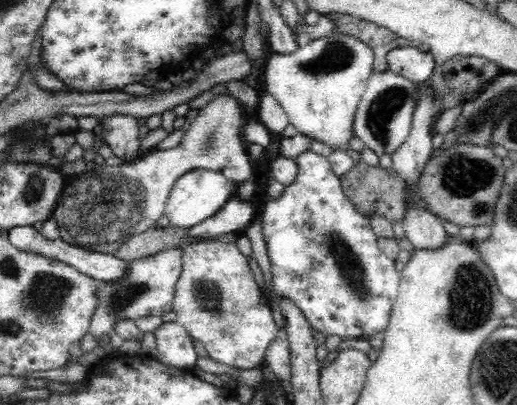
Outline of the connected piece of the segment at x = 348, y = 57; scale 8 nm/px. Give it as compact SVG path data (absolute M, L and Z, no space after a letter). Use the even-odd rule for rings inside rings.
M331 33L319 39L305 39L294 52L269 54L263 91L278 101L297 132L332 147L332 151L346 151L355 136L353 122L373 74L372 62L372 49L353 35Z

